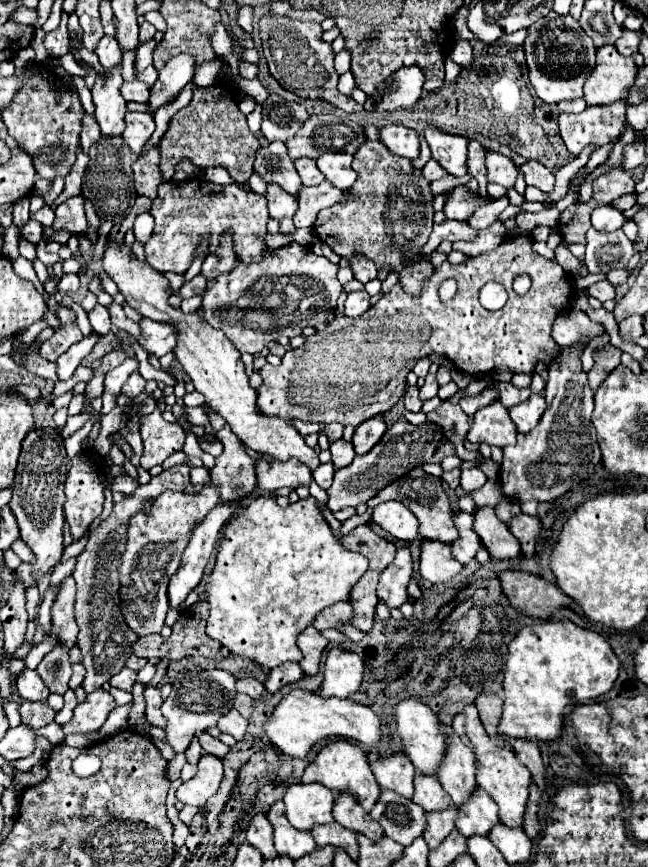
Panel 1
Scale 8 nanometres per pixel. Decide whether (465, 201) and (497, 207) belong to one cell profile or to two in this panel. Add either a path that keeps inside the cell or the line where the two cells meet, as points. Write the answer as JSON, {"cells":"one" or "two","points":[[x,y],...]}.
{"cells":"two","points":[[468,221],[481,207],[493,202],[493,200]]}

